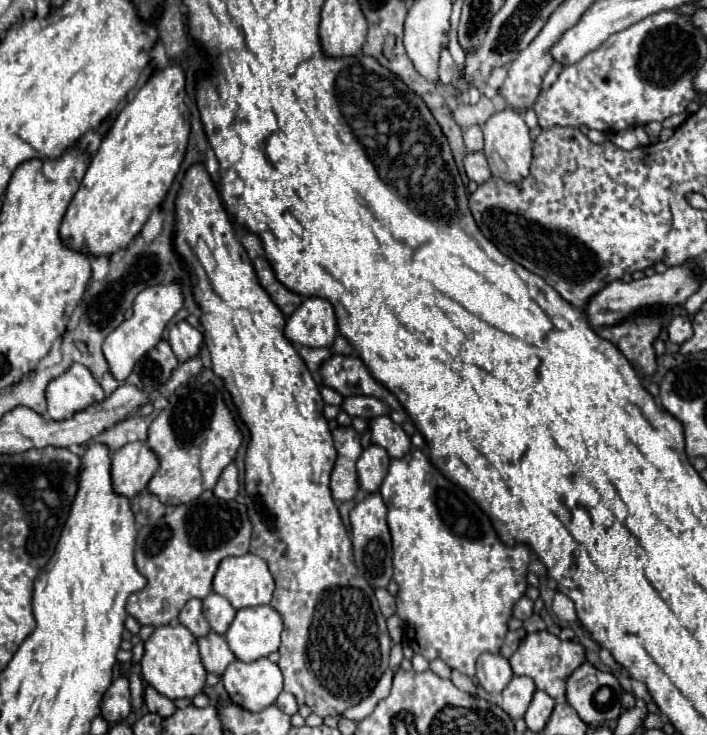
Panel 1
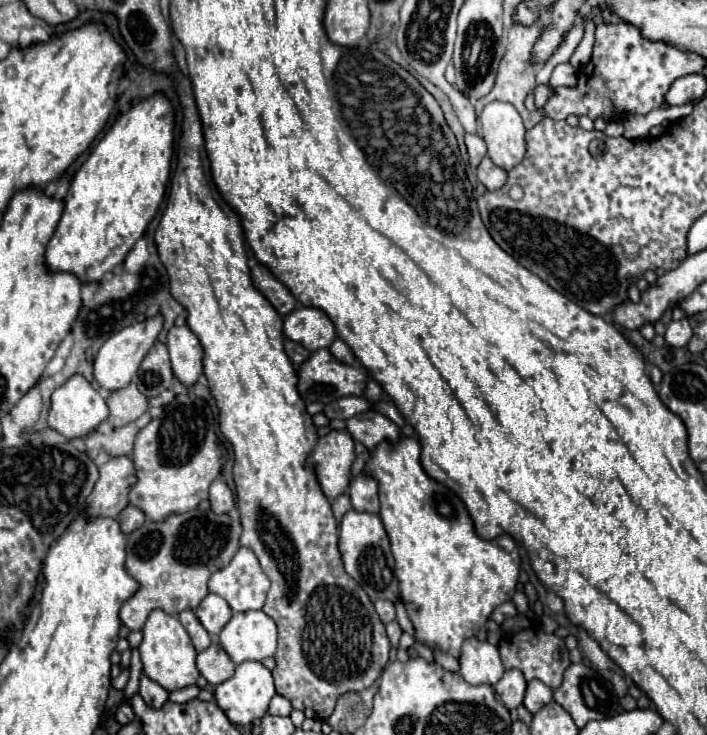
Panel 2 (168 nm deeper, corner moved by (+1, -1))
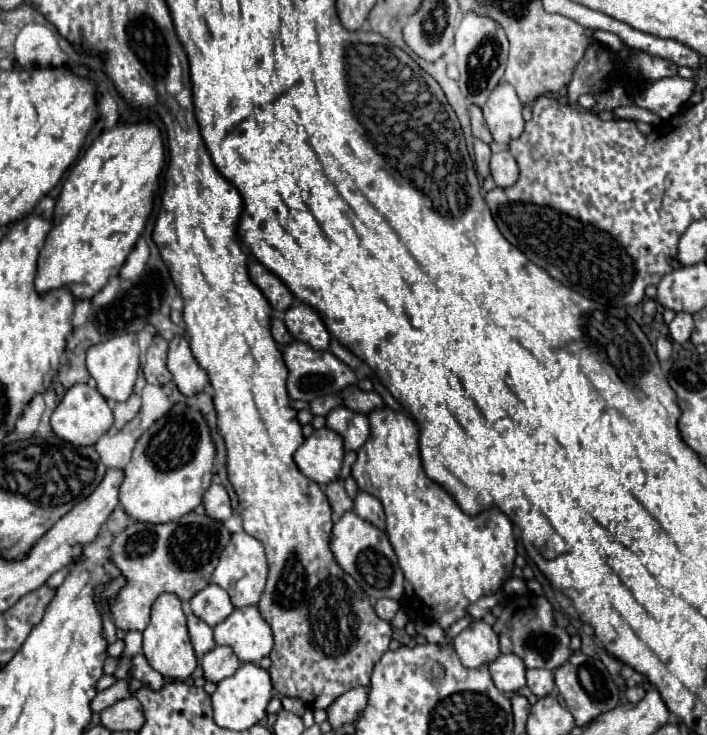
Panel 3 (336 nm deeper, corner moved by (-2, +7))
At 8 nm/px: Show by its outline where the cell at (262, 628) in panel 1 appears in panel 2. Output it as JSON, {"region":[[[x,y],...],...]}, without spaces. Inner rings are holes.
{"region":[[[250,610],[240,612],[230,618],[230,622],[220,632],[220,646],[230,656],[234,664],[242,664],[246,660],[264,660],[268,656],[274,656],[276,652],[276,624],[270,616],[266,616],[262,610]]]}

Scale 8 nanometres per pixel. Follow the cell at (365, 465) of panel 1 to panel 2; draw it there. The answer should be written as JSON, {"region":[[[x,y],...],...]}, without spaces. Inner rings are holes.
{"region":[[[364,472],[350,482],[350,502],[356,512],[378,514],[378,482]]]}

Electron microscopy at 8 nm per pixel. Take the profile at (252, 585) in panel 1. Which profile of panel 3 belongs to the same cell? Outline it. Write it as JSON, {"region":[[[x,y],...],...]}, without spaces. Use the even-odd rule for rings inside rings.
{"region":[[[237,532],[231,536],[231,542],[223,550],[219,558],[219,566],[215,568],[211,576],[211,582],[229,592],[235,608],[243,608],[243,606],[253,606],[259,602],[263,588],[265,588],[267,572],[269,572],[269,564],[263,552],[263,544],[245,532]]]}

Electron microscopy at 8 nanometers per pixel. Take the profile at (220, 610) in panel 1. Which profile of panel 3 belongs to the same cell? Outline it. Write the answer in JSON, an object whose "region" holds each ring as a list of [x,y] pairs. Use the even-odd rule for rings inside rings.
{"region":[[[209,584],[199,594],[193,596],[191,610],[197,618],[205,620],[213,628],[233,612],[233,604],[229,594],[221,586]]]}

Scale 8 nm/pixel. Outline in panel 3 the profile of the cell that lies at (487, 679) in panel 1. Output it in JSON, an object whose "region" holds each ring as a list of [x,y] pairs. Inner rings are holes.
{"region":[[[483,620],[473,622],[461,634],[457,634],[453,638],[453,648],[455,648],[457,656],[461,658],[463,666],[467,666],[467,668],[477,668],[477,666],[489,664],[501,654],[497,634]]]}

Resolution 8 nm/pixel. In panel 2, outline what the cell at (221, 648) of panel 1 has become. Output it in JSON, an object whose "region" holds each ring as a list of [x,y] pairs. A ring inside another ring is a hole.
{"region":[[[216,642],[198,654],[196,664],[210,686],[218,686],[234,674],[234,662],[230,662],[228,654]]]}

